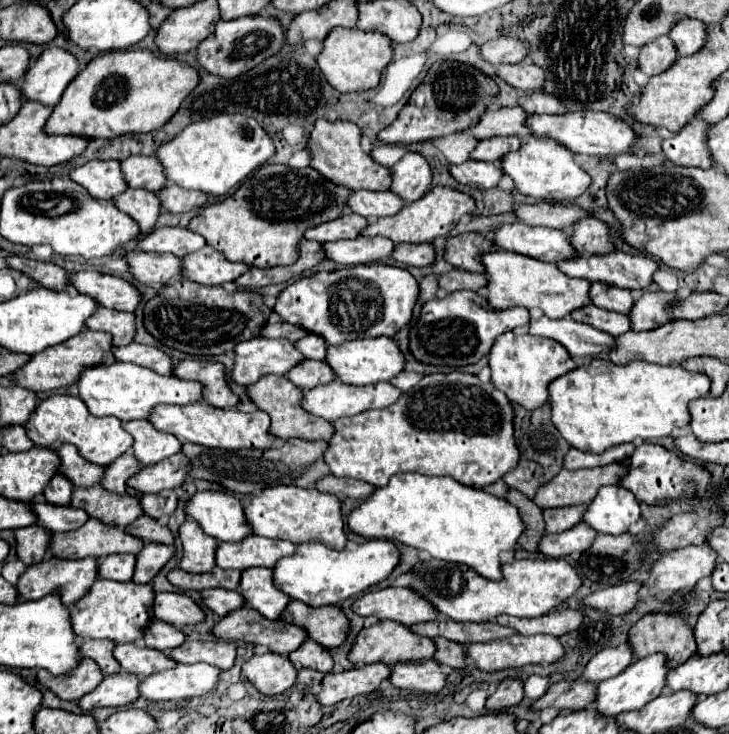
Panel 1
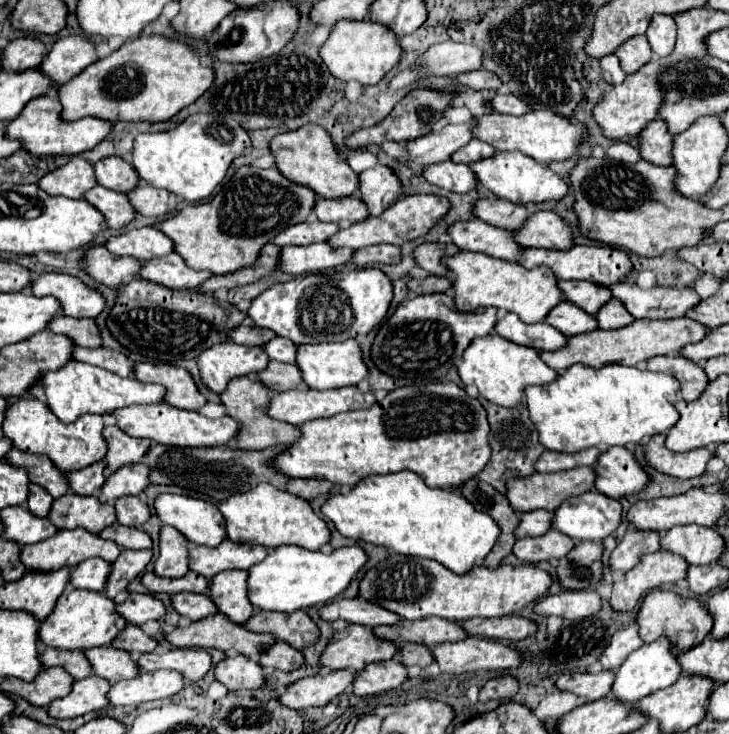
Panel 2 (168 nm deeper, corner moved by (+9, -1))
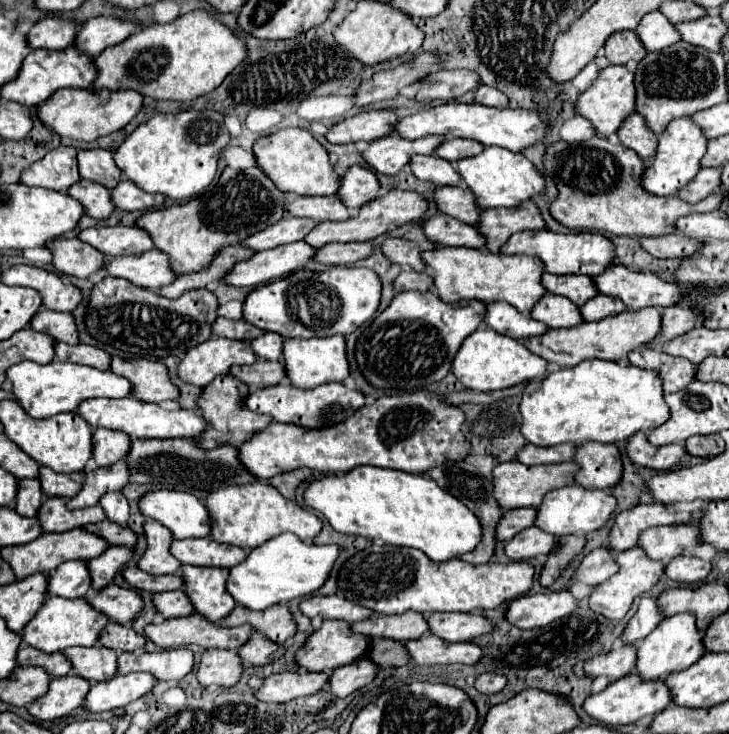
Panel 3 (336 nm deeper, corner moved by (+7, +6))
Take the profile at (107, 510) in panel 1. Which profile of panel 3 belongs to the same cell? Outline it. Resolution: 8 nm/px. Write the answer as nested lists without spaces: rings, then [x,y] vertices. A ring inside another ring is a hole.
[[[46,497],[46,501],[38,511],[38,519],[46,533],[52,533],[52,531],[62,533],[74,527],[84,527],[88,523],[98,523],[106,519],[106,513],[102,513],[100,505],[70,511],[66,509],[66,503],[62,497]]]

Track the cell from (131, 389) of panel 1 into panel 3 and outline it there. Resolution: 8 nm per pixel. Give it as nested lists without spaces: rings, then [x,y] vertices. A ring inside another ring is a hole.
[[[22,361],[12,365],[6,371],[8,381],[12,383],[12,391],[26,413],[34,419],[76,411],[78,405],[92,397],[128,397],[132,395],[132,383],[126,377],[120,377],[112,371],[100,371],[90,365],[52,361],[48,365],[40,365],[34,361]]]

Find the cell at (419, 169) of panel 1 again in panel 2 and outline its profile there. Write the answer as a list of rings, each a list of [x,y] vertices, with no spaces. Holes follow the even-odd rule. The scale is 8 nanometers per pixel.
[[[374,166],[358,174],[358,198],[368,206],[370,216],[380,216],[402,194],[402,184],[386,166]]]

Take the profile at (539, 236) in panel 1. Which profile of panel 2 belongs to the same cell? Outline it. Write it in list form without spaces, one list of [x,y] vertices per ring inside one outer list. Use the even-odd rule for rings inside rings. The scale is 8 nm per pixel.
[[[480,220],[454,222],[448,232],[450,242],[460,250],[482,252],[492,258],[516,262],[522,246],[514,242],[514,234],[500,228],[488,228],[488,224],[480,224]]]

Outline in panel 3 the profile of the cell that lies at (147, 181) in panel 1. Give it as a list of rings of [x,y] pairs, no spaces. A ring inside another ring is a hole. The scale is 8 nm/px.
[[[88,149],[78,153],[78,167],[82,179],[96,181],[108,189],[114,189],[122,181],[122,171],[114,165],[112,151],[108,149]]]

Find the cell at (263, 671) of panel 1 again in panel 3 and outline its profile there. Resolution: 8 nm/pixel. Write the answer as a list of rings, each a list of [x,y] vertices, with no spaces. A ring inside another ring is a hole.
[[[206,649],[200,661],[198,669],[198,681],[218,687],[234,687],[244,673],[242,657],[238,657],[238,651],[226,651],[226,649]]]

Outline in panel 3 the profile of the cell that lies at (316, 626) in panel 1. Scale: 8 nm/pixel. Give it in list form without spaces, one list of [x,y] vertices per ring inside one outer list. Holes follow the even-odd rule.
[[[236,605],[234,611],[222,621],[222,625],[226,627],[236,627],[246,623],[276,643],[284,643],[286,639],[296,635],[296,621],[286,605],[274,605],[264,611],[242,609],[242,605]]]

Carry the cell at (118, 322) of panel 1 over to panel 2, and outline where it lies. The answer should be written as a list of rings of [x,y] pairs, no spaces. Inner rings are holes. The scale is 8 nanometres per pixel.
[[[60,314],[50,320],[48,330],[70,336],[72,342],[82,348],[98,348],[102,344],[98,326],[92,318],[68,318]]]

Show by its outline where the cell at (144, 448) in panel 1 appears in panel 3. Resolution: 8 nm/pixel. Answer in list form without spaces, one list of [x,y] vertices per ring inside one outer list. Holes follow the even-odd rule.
[[[112,429],[94,431],[94,459],[98,467],[114,465],[118,459],[126,457],[130,451],[130,437]]]

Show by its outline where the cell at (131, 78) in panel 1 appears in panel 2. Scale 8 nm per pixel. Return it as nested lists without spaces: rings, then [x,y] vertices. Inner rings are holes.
[[[138,36],[126,44],[122,44],[118,50],[114,50],[110,56],[90,64],[86,70],[82,70],[78,76],[68,80],[64,86],[58,88],[58,98],[64,106],[62,118],[72,122],[86,116],[102,118],[108,122],[162,122],[170,120],[174,114],[178,114],[184,106],[190,106],[194,100],[198,100],[214,82],[214,70],[200,64],[200,54],[196,48],[188,46],[186,42],[178,42],[166,36]]]

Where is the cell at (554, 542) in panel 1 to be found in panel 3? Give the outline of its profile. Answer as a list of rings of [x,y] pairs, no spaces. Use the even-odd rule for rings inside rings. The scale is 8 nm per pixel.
[[[528,527],[520,531],[516,537],[512,537],[504,551],[512,561],[520,559],[532,559],[540,553],[550,553],[550,549],[558,547],[558,537],[550,537],[550,533],[542,533],[538,527]]]

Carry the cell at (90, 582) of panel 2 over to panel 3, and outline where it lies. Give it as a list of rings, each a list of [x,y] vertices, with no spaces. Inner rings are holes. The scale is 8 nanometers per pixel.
[[[66,561],[54,573],[50,573],[48,593],[60,597],[84,597],[90,589],[90,571],[86,569],[86,561]]]

